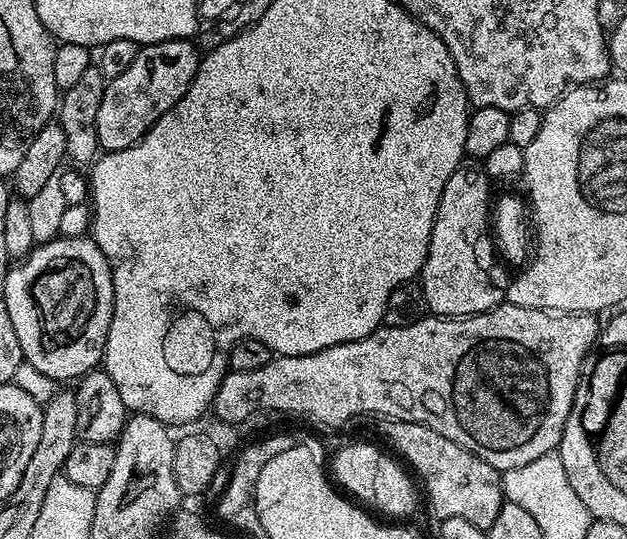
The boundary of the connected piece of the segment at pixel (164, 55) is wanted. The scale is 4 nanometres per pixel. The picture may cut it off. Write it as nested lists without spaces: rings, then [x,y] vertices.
[[[190,39],[141,46],[128,71],[106,82],[106,89],[100,99],[100,111],[96,111],[99,150],[108,153],[124,151],[124,147],[132,147],[132,143],[140,140],[154,126],[156,119],[160,119],[160,115],[171,109],[184,95],[184,91],[188,91],[198,70],[199,60],[199,46]]]

